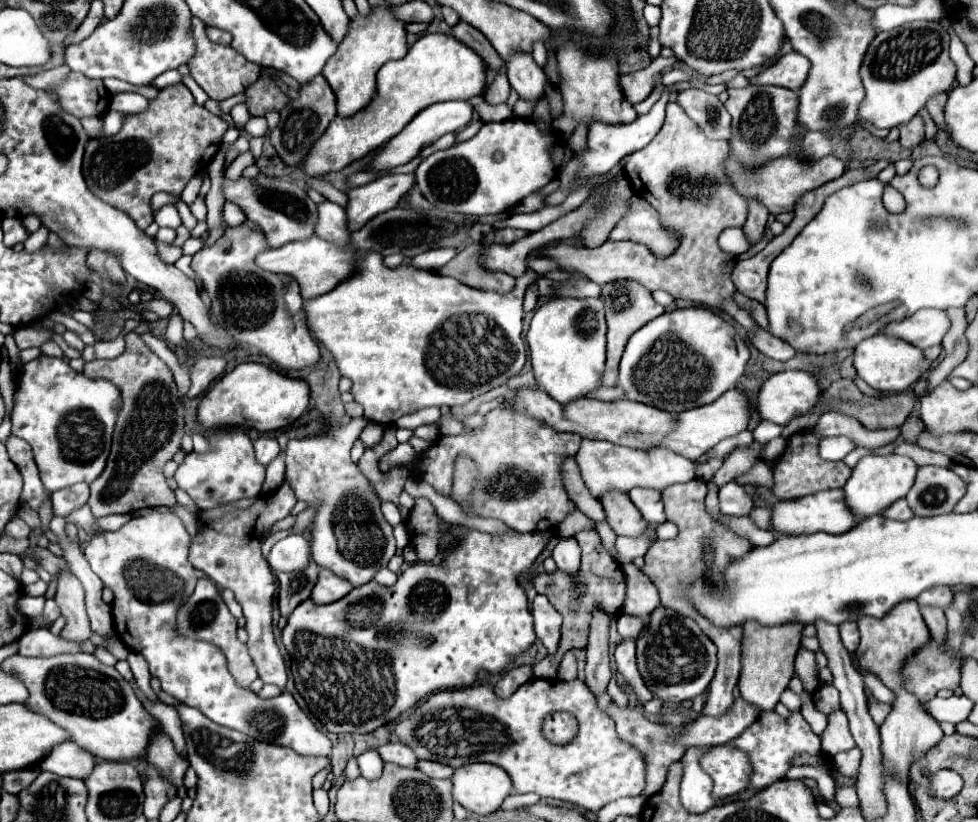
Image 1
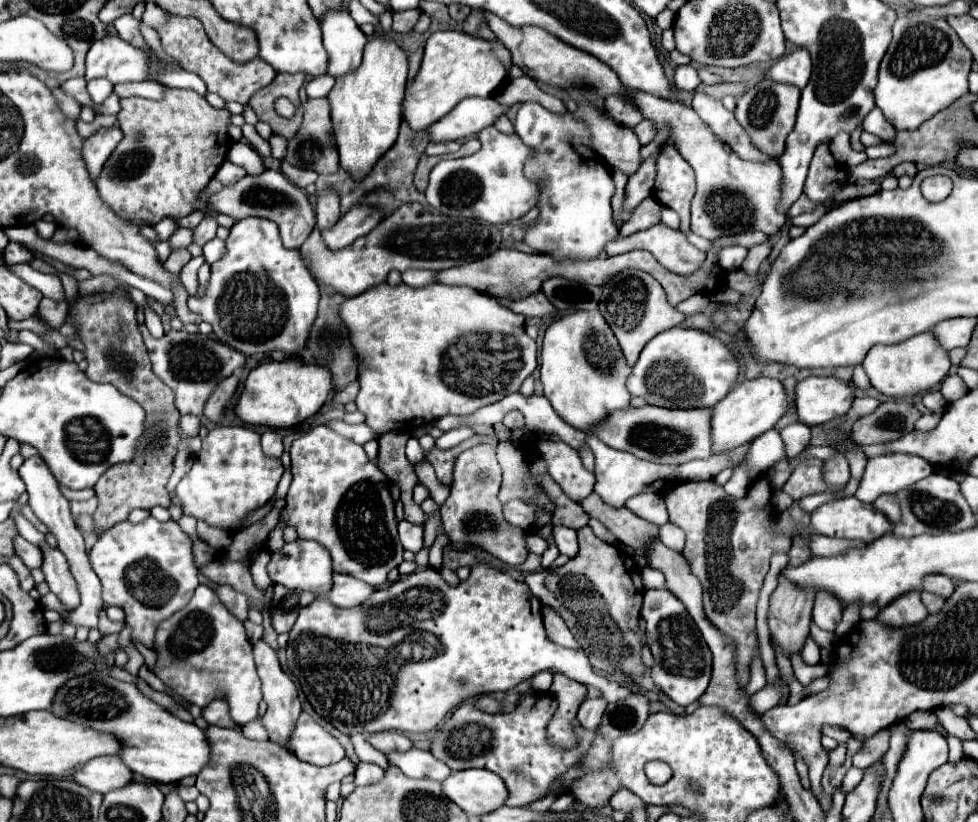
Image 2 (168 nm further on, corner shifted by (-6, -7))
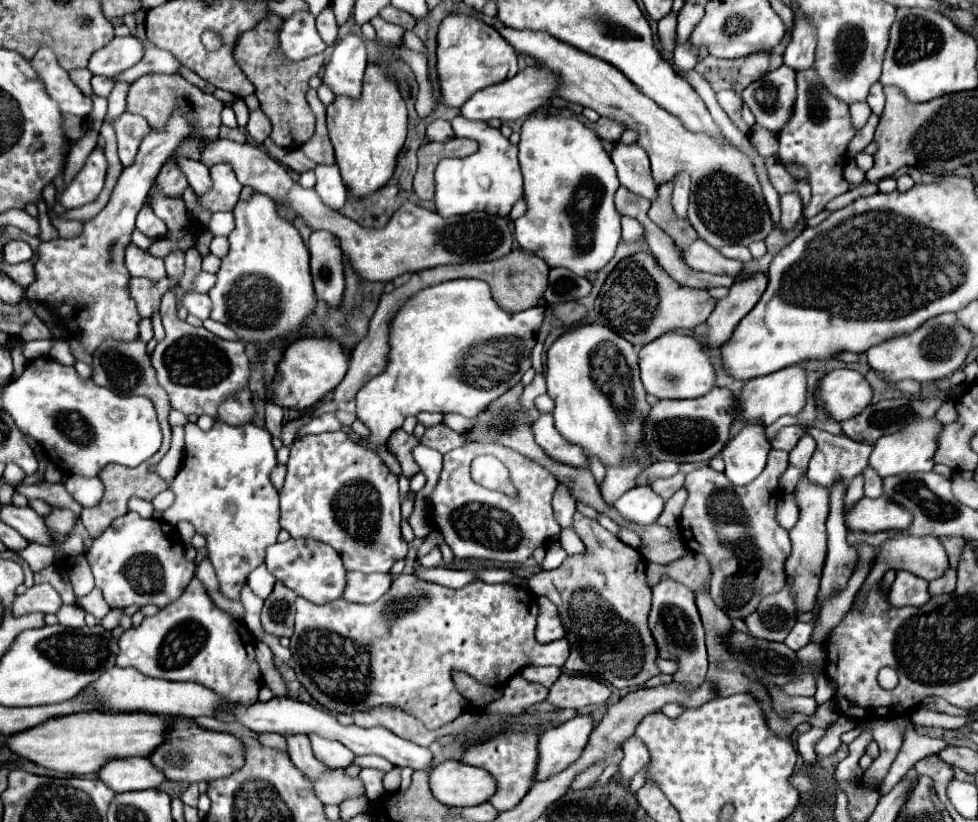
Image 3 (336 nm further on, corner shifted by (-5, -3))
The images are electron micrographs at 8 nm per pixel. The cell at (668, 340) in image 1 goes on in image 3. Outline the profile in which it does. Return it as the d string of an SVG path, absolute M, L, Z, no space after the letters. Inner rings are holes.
M677 331L665 333L645 345L639 351L639 367L645 391L659 399L695 399L715 387L715 371L701 343Z

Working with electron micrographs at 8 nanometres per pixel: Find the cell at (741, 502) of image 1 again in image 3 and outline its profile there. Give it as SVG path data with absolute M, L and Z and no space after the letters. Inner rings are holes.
M757 423L745 425L723 449L725 475L733 485L745 485L765 469L771 443L765 437L765 427Z

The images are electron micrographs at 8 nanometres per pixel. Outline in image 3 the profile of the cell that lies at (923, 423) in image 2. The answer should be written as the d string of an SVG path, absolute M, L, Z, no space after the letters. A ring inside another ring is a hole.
M945 401L941 405L941 409L937 411L937 419L941 419L941 423L953 423L953 421L957 421L955 401Z

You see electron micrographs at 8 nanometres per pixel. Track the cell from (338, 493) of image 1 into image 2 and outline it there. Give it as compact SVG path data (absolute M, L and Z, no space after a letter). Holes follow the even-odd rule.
M326 425L314 427L312 431L300 435L290 447L290 457L292 483L286 495L286 525L296 527L300 539L312 539L324 545L332 555L336 573L346 573L360 581L366 581L368 585L382 587L386 583L388 571L402 563L404 553L396 531L398 521L394 515L394 503L390 499L390 483L384 473L366 457L360 445L338 435Z

